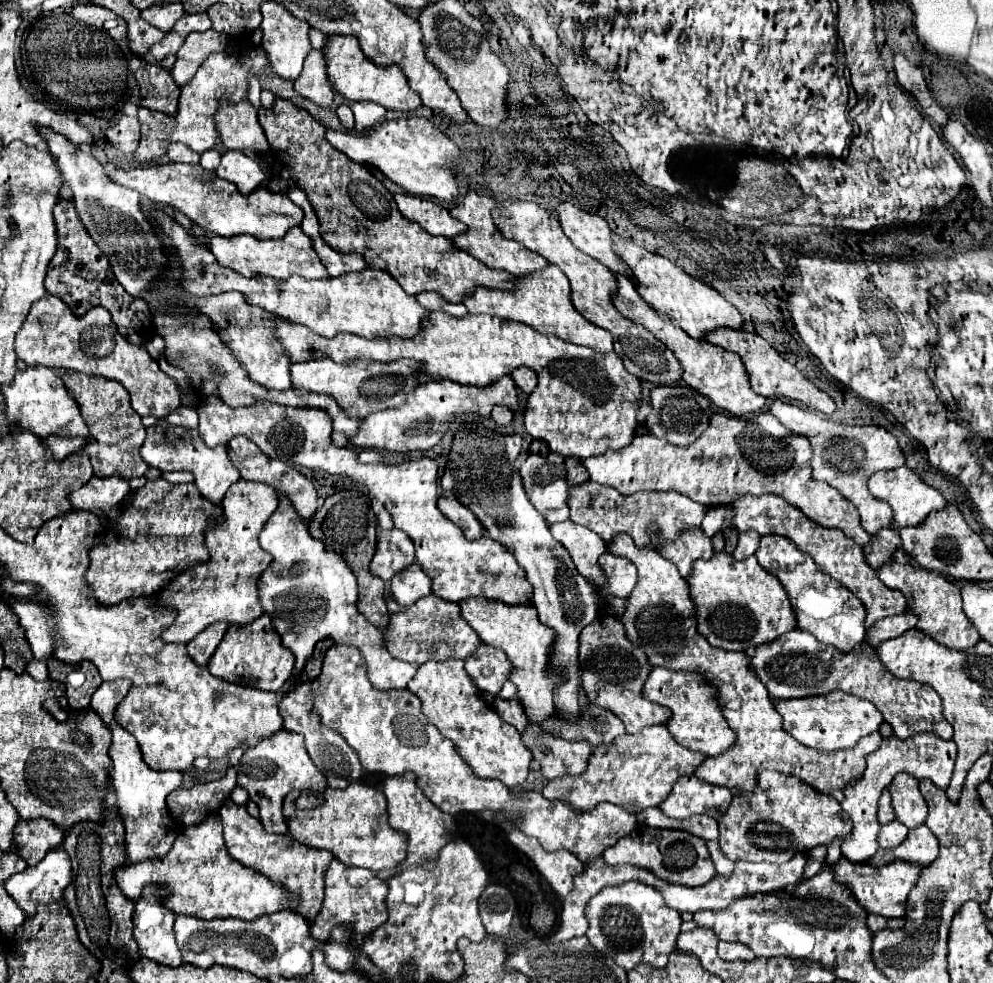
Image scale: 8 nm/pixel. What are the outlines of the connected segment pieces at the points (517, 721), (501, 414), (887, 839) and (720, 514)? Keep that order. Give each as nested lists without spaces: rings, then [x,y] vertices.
[[[512,697],[512,699],[496,699],[494,701],[494,711],[498,711],[498,715],[502,717],[502,721],[510,723],[520,733],[528,727],[528,719],[526,719],[526,713],[524,713],[518,697]]]
[[[498,405],[498,407],[494,407],[494,411],[492,411],[492,421],[494,423],[498,423],[498,425],[510,425],[512,423],[512,411],[510,409],[506,409],[506,407],[502,407],[502,405]]]
[[[892,821],[888,825],[882,825],[882,829],[878,833],[878,845],[882,849],[894,849],[906,839],[906,835],[908,835],[908,829],[902,827],[902,823]]]
[[[712,507],[708,509],[700,529],[706,537],[714,537],[718,531],[722,531],[730,523],[732,517],[734,517],[734,511],[730,507]]]

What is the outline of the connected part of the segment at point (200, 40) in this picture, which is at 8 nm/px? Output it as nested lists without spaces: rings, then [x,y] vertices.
[[[208,29],[204,33],[190,33],[184,45],[178,49],[176,63],[170,69],[170,75],[178,83],[178,87],[182,87],[186,81],[194,77],[196,69],[208,55],[216,51],[224,51],[230,41],[232,41],[230,35],[222,35],[214,29]]]

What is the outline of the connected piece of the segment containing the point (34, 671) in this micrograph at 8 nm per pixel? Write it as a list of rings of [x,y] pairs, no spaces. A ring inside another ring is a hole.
[[[32,659],[26,667],[26,671],[36,679],[36,681],[46,681],[48,679],[48,667],[44,661],[38,661],[38,659]]]

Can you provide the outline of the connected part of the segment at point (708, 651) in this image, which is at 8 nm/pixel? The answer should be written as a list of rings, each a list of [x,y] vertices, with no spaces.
[[[630,535],[612,539],[608,551],[630,559],[638,567],[638,583],[626,599],[626,609],[620,623],[632,643],[642,643],[650,663],[654,667],[666,667],[672,671],[694,671],[706,677],[720,691],[720,703],[724,717],[732,731],[738,735],[738,743],[718,757],[708,757],[696,771],[698,779],[706,783],[752,793],[758,787],[758,769],[774,769],[784,775],[798,777],[802,783],[816,791],[842,801],[842,789],[846,783],[858,779],[866,769],[868,753],[876,751],[882,743],[880,733],[862,737],[852,749],[840,751],[816,751],[798,743],[792,735],[782,729],[782,717],[770,703],[768,691],[750,667],[746,653],[722,651],[710,647],[710,643],[696,629],[696,611],[690,599],[688,583],[678,575],[674,563],[664,559],[656,549],[640,549],[634,545]]]

